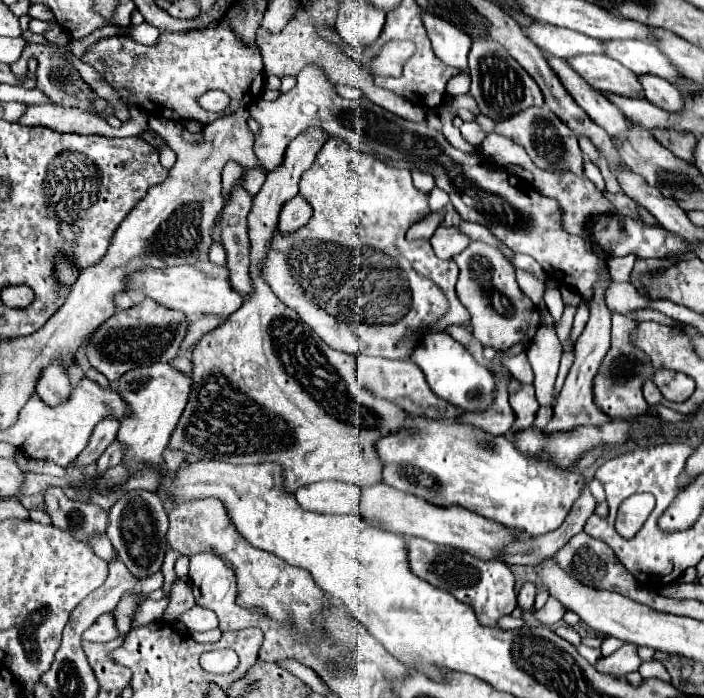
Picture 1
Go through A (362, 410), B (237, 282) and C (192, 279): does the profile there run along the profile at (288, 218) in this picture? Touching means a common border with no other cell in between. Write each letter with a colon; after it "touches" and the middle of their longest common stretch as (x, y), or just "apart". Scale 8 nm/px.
A: touches (282, 208)
B: apart
C: apart

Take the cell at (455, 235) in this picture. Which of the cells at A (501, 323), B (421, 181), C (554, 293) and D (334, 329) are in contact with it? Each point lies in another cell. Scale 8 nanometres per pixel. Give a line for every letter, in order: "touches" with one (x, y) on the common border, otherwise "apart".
A: touches (462, 250)
B: apart
C: apart
D: touches (436, 254)

